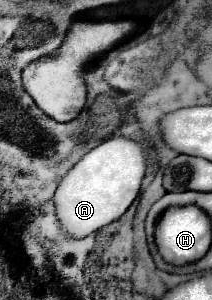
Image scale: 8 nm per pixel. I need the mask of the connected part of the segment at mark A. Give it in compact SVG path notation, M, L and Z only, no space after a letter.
M123 136L105 140L89 154L85 154L61 180L55 192L57 218L63 228L71 236L83 238L121 218L139 196L143 178L147 174L147 156L149 154L143 144Z

